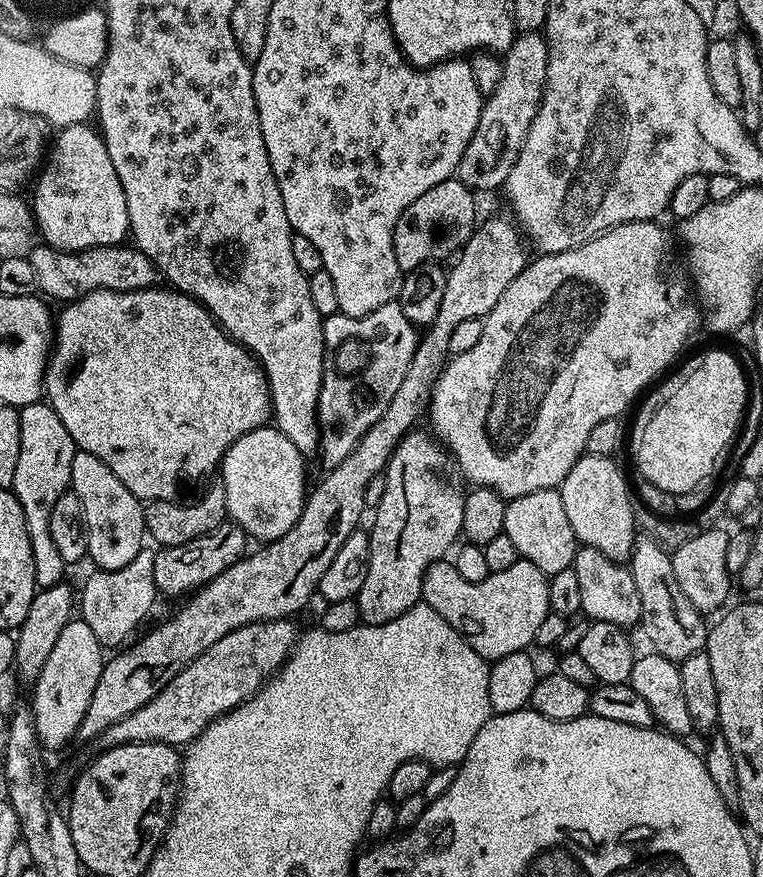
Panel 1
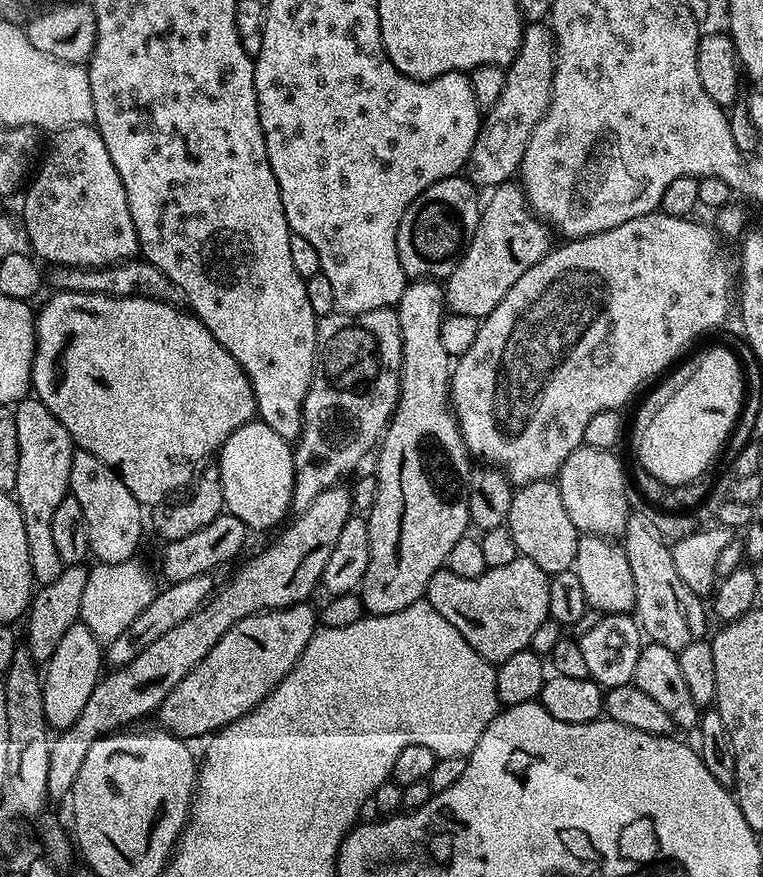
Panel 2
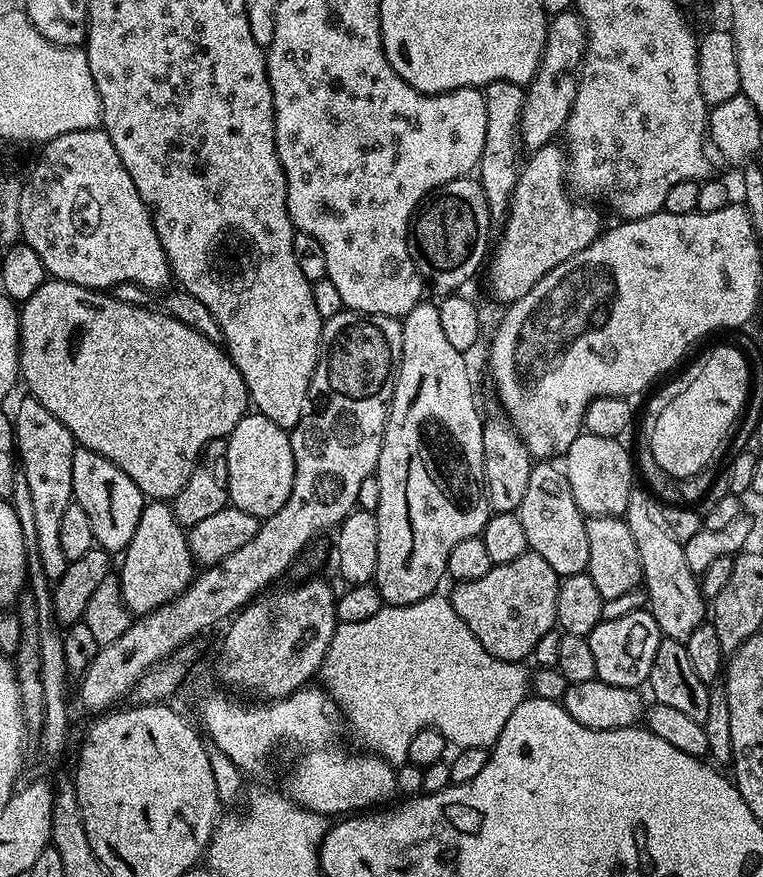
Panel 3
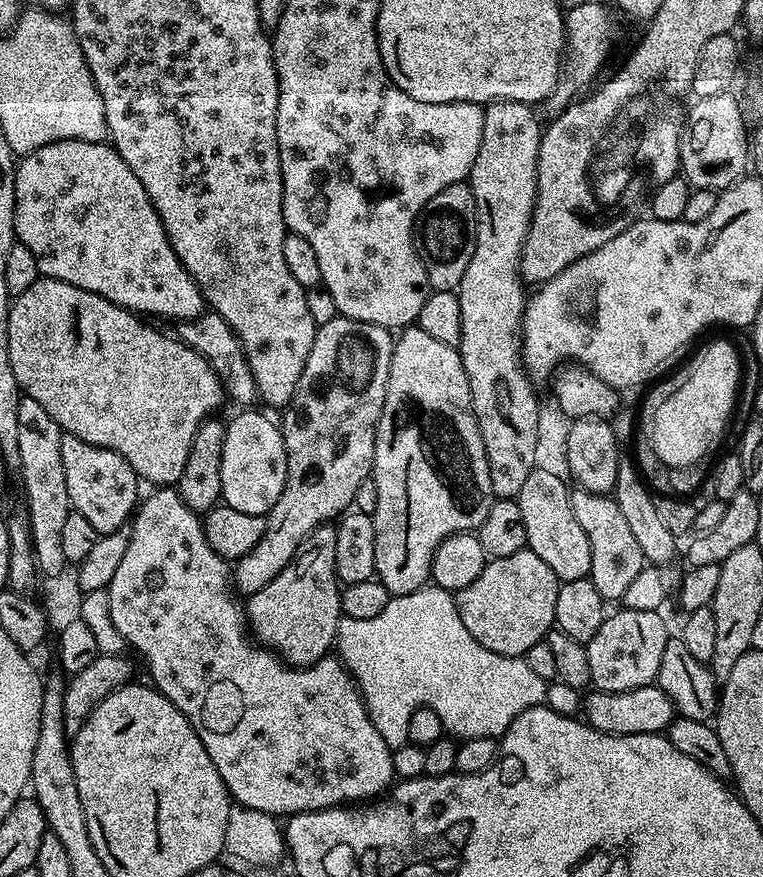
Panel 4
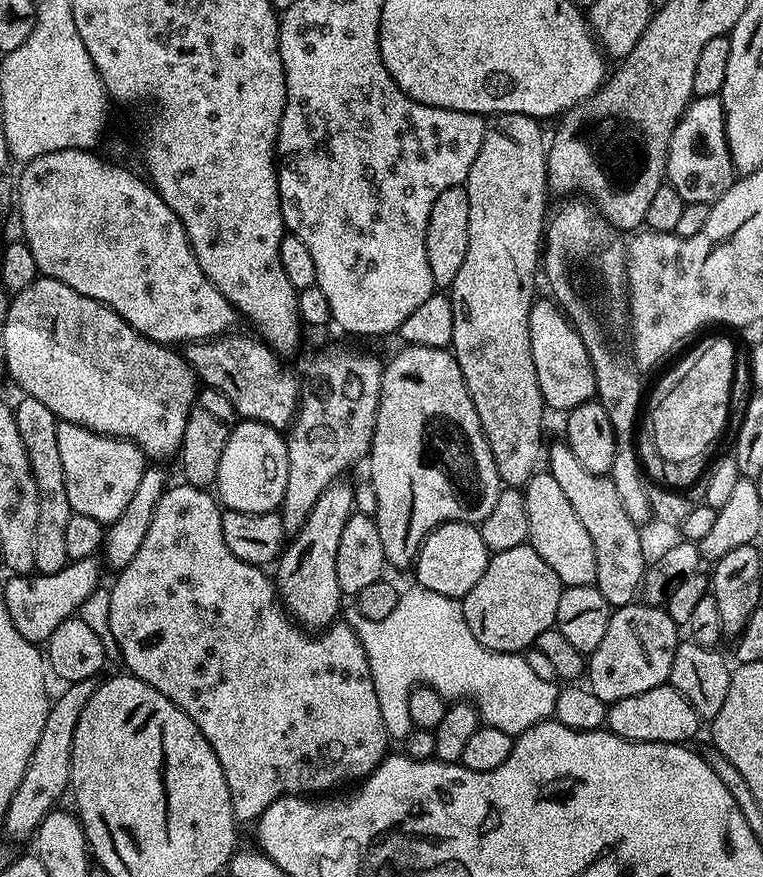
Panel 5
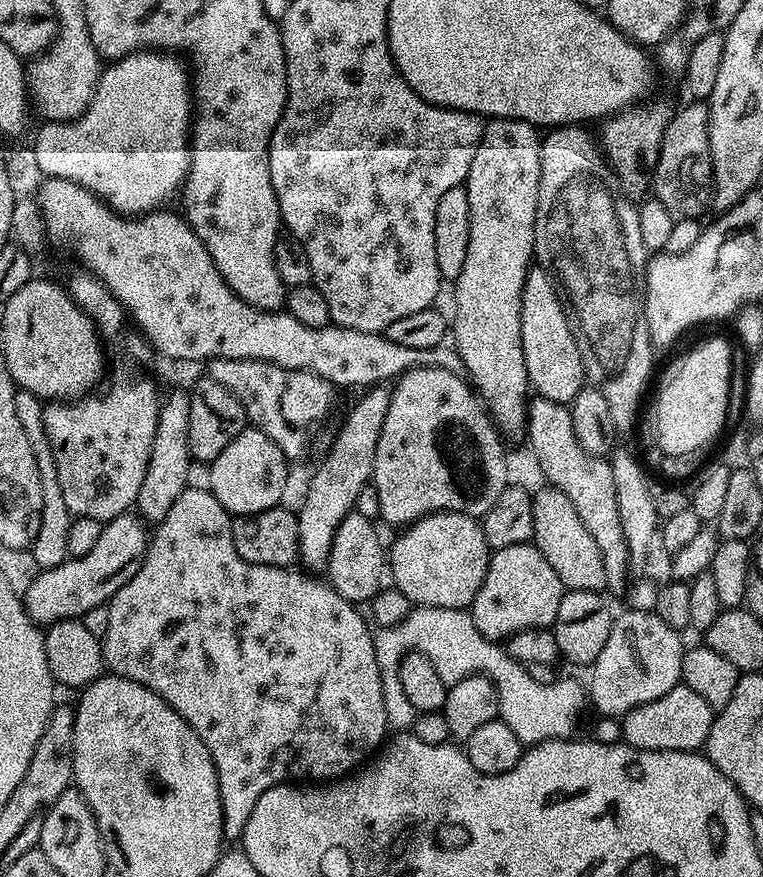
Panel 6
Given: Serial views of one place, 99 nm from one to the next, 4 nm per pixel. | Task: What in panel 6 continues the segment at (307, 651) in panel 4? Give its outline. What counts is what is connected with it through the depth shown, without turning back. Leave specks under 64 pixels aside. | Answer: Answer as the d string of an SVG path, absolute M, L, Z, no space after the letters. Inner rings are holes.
M373 386L357 396L360 397L357 398L356 405L341 422L340 429L336 432L336 441L325 454L320 469L313 474L312 481L304 492L304 501L296 512L300 547L298 560L308 570L327 569L334 534L338 534L342 518L346 518L355 509L362 486L370 483L372 478L376 443L382 434L382 422L386 422L386 410L390 410L392 393L387 387Z

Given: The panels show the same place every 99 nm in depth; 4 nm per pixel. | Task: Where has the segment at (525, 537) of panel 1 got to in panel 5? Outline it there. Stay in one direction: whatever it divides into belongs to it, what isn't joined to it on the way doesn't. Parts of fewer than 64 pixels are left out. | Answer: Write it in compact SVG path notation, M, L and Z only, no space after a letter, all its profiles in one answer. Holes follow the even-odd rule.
M537 470L522 491L526 498L526 519L530 522L527 543L531 544L538 558L542 558L542 562L546 562L546 566L550 566L554 574L558 574L565 588L595 585L594 542L590 542L586 526L582 526L578 514L574 514L558 481L547 470Z

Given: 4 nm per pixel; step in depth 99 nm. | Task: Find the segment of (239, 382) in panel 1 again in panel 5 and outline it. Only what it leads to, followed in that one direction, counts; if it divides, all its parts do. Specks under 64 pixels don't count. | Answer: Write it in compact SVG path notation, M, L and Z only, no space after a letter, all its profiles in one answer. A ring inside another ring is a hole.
M41 275L26 290L22 290L17 296L11 297L9 312L6 314L5 322L5 366L7 375L12 375L12 380L21 388L21 393L30 398L38 398L57 418L57 421L65 420L71 424L81 424L83 428L89 428L103 436L118 436L133 442L144 451L145 457L152 462L164 462L177 455L180 451L180 443L184 440L186 430L186 418L190 414L190 406L194 402L198 391L198 381L192 367L185 362L183 355L175 347L159 344L134 330L122 319L112 308L107 308L102 302L94 298L86 298L86 294L78 294L78 290L70 290L57 280Z

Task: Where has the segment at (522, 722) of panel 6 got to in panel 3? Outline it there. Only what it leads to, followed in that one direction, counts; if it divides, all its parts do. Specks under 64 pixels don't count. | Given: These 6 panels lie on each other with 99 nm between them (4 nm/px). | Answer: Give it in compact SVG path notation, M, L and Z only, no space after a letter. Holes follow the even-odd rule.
M433 594L422 598L413 604L406 606L382 606L374 618L366 618L366 622L350 622L349 624L337 623L336 633L330 638L330 644L324 654L318 669L318 680L325 692L332 697L337 709L346 721L346 728L353 732L361 740L363 747L374 750L375 755L389 761L392 756L407 757L408 739L418 734L424 728L433 728L438 734L442 734L449 745L456 744L457 749L462 748L486 748L491 749L496 743L496 738L502 726L506 724L506 718L514 712L530 692L530 676L524 673L525 665L510 660L499 660L491 656L487 650L470 634L470 630L460 618L458 618L451 601L447 595Z

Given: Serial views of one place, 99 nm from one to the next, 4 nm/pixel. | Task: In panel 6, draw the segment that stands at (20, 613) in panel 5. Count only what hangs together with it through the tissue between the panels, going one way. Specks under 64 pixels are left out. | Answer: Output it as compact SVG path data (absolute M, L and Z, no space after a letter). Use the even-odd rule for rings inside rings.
M125 514L107 521L102 538L98 538L90 554L65 558L58 566L35 573L37 576L22 592L22 603L29 618L37 626L47 626L59 620L81 618L88 610L107 605L116 591L138 574L148 552L149 539L149 529L139 515Z

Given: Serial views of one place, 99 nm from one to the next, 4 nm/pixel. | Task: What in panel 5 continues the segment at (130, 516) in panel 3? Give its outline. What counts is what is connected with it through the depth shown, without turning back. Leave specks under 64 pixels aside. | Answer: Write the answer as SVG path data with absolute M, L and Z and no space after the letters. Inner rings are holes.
M65 420L56 425L58 432L58 455L62 458L62 474L66 478L66 498L70 498L73 512L86 514L102 525L113 524L130 502L138 481L146 467L144 451L133 440L118 436L103 436L71 424Z

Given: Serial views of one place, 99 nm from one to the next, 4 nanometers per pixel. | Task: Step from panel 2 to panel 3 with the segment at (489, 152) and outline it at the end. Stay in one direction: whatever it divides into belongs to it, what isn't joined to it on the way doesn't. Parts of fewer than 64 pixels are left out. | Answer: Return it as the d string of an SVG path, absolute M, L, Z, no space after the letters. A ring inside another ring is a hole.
M575 11L555 13L548 21L548 33L544 39L544 52L540 56L540 65L536 68L536 75L528 81L524 93L524 105L520 114L520 130L518 140L528 150L535 150L544 144L553 143L552 136L563 129L565 121L568 120L568 112L572 109L571 91L563 92L560 89L559 80L568 71L579 65L583 54L586 37L584 35L584 24L576 15Z

